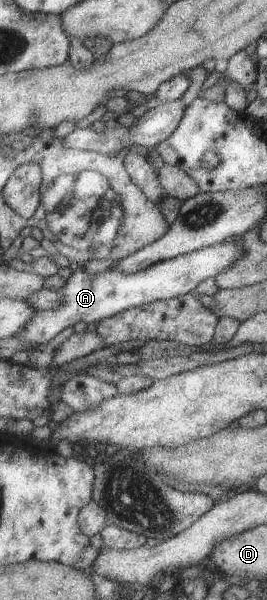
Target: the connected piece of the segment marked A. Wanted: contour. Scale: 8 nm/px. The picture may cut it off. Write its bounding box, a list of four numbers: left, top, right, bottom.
[16,241,244,347]

